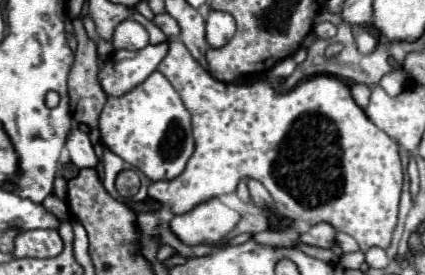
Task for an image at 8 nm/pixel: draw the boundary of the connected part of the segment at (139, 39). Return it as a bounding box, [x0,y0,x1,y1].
[113,19,149,49]

